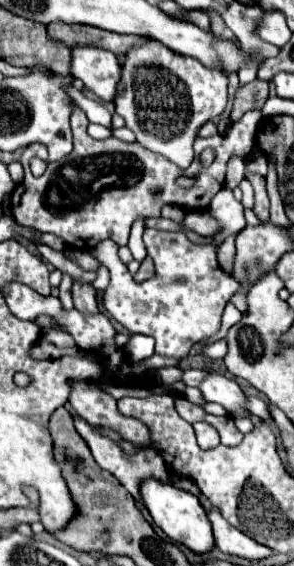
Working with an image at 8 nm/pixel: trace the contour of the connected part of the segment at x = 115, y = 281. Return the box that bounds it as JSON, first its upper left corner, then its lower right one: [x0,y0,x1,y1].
[89,229,239,357]

